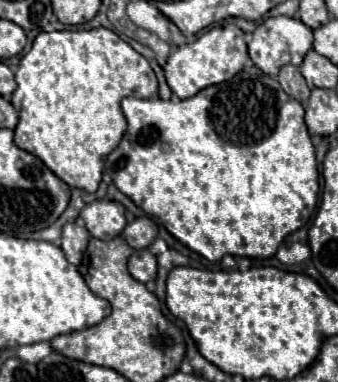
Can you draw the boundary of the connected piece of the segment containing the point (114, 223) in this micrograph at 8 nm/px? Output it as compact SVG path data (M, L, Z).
M96 200L92 204L86 204L80 212L80 218L84 220L88 232L94 238L100 240L112 240L118 236L126 226L124 206L114 200Z

